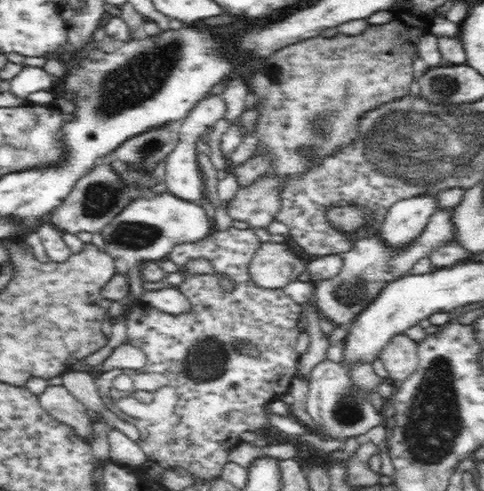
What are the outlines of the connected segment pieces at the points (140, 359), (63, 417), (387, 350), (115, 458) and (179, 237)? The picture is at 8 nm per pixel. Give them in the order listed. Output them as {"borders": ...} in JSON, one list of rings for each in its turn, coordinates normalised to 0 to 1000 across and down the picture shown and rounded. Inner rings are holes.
{"borders":[[[[254,697],[233,709],[225,725],[190,754],[198,766],[209,766],[219,758],[231,758],[236,749],[289,752],[302,741],[302,719],[289,705],[277,705],[271,697]]],[[[99,784],[79,802],[81,821],[112,853],[149,872],[163,892],[182,892],[190,880],[180,831],[132,784]]],[[[837,678],[812,684],[802,695],[785,717],[783,731],[810,774],[839,774],[864,749],[864,705],[866,697]]],[[[227,870],[221,884],[225,904],[225,933],[246,949],[281,949],[306,937],[289,906],[269,896],[260,884],[240,870]]],[[[353,393],[318,397],[314,405],[277,405],[260,424],[252,426],[227,456],[209,470],[215,509],[238,530],[238,548],[256,562],[264,550],[285,534],[324,532],[339,525],[355,505],[372,495],[409,493],[430,485],[434,477],[434,448],[426,444],[421,428],[393,407],[376,407]]]]}

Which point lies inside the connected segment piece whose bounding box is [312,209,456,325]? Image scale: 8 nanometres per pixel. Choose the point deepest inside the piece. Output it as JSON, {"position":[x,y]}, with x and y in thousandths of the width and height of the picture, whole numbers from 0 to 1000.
{"position":[760,542]}

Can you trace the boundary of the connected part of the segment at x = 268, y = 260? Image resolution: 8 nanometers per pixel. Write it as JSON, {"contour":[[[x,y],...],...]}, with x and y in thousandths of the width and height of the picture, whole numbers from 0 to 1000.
{"contour":[[[539,495],[510,546],[519,572],[541,589],[581,591],[628,556],[632,540],[581,495]]]}

